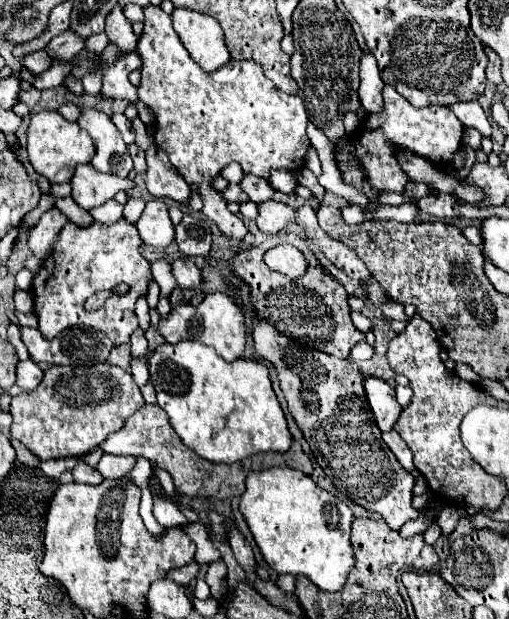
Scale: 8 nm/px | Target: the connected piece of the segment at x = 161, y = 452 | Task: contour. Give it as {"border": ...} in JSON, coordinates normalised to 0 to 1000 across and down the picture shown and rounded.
{"border":[[[289,651],[250,677],[250,687],[242,687],[242,693],[234,693],[218,706],[210,706],[210,712],[198,719],[198,725],[206,732],[285,738],[293,745],[305,745],[312,754],[320,754],[324,761],[336,764],[344,790],[356,800],[375,803],[375,806],[387,806],[387,803],[399,803],[399,806],[403,803],[407,806],[458,806],[454,793],[473,793],[466,787],[470,784],[477,787],[477,774],[481,774],[485,764],[513,761],[513,758],[525,758],[525,754],[572,754],[572,758],[595,761],[599,767],[615,764],[611,742],[595,732],[595,725],[583,712],[576,712],[572,725],[560,729],[560,732],[536,732],[536,729],[532,732],[505,732],[497,738],[485,738],[473,748],[462,748],[462,751],[422,751],[415,745],[403,745],[356,716],[348,700],[336,693],[332,677],[320,667],[320,661],[312,661],[312,654],[289,654]]]}

